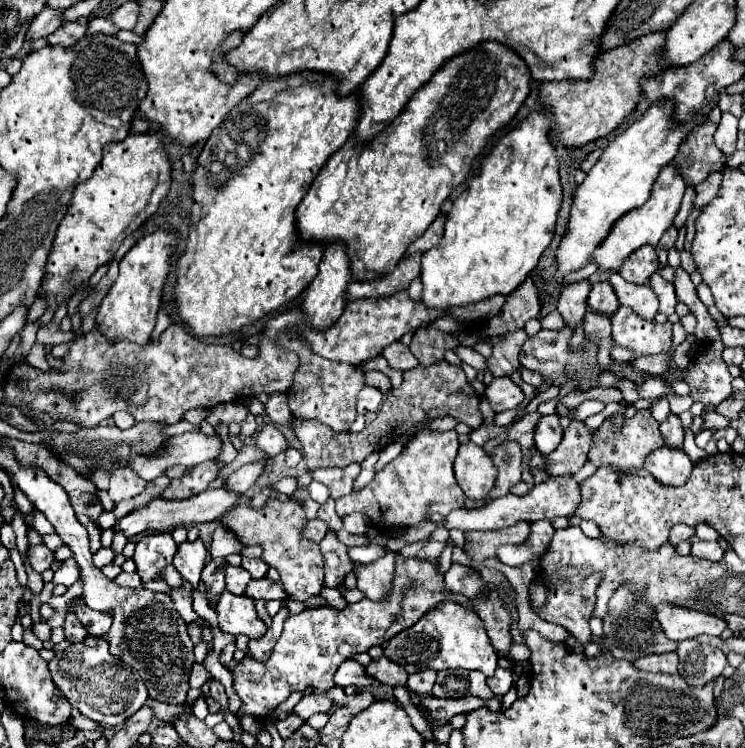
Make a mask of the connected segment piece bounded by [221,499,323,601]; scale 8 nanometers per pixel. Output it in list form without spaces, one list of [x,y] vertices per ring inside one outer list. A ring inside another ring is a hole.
[[[269,499],[265,509],[255,511],[249,505],[235,507],[229,515],[221,517],[221,523],[229,527],[243,545],[259,545],[263,549],[263,561],[277,569],[281,583],[291,599],[307,601],[311,595],[319,595],[323,589],[323,557],[319,545],[301,535],[303,525],[307,523],[301,503],[297,501],[279,501]]]

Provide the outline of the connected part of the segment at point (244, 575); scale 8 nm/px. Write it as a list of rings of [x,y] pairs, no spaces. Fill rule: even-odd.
[[[229,565],[227,571],[225,571],[225,575],[227,575],[227,579],[225,579],[225,581],[227,581],[227,591],[231,591],[231,593],[235,593],[235,595],[241,595],[241,593],[245,591],[247,583],[251,581],[249,571],[245,571],[241,565],[239,565],[239,567]]]

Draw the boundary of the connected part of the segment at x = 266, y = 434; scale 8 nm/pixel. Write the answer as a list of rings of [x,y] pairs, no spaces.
[[[267,425],[257,433],[255,445],[265,451],[269,457],[275,457],[277,453],[281,453],[283,449],[287,449],[287,441],[283,437],[283,433],[275,427],[275,425]]]

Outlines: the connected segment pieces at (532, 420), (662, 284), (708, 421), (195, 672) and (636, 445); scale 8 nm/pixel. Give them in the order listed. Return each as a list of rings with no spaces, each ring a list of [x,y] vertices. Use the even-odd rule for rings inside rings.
[[[539,411],[529,413],[529,415],[525,415],[523,419],[519,419],[519,421],[511,427],[511,431],[509,431],[509,435],[507,435],[509,439],[517,441],[517,443],[521,445],[521,449],[523,449],[523,481],[527,481],[527,483],[531,483],[531,485],[533,485],[533,477],[531,477],[529,469],[527,469],[527,461],[529,461],[529,449],[533,447],[535,425],[539,423],[539,419],[541,419],[541,413],[539,413]]]
[[[653,273],[651,281],[649,281],[651,289],[657,293],[659,297],[659,313],[665,313],[665,315],[671,315],[675,313],[675,305],[677,305],[677,295],[675,295],[675,287],[671,281],[663,279],[659,273]]]
[[[711,411],[703,421],[702,431],[705,429],[725,429],[725,427],[729,427],[729,419],[715,415],[715,411]]]
[[[193,665],[191,667],[191,673],[189,673],[189,685],[191,687],[195,687],[195,689],[199,689],[203,683],[207,683],[211,679],[211,675],[207,673],[207,669],[203,667],[203,665]]]
[[[641,409],[641,411],[637,411],[635,417],[625,421],[625,431],[619,431],[619,433],[609,431],[609,421],[605,421],[599,427],[593,451],[589,451],[589,461],[593,465],[611,465],[611,467],[617,467],[617,469],[641,469],[643,459],[659,447],[663,447],[659,423],[653,419],[651,409]]]

